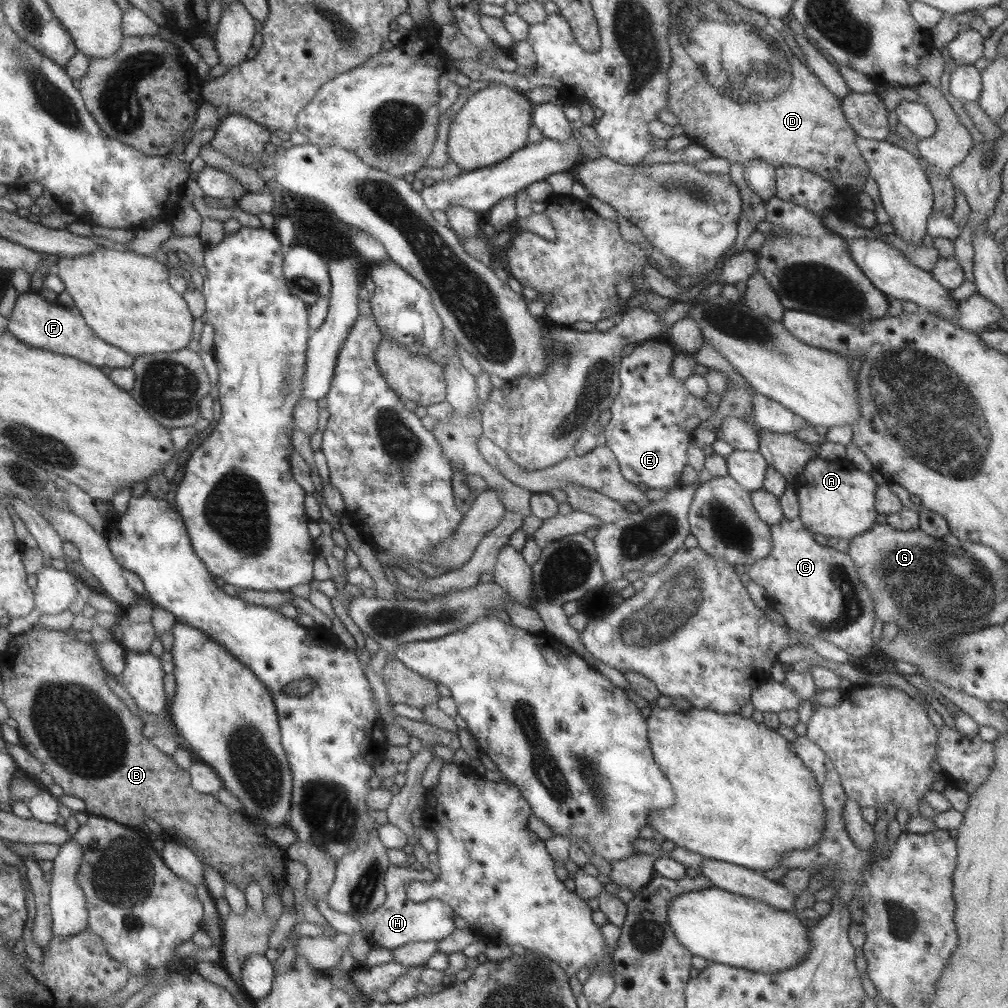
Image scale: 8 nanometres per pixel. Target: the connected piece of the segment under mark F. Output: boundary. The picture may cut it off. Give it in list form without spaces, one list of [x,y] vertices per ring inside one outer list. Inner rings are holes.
[[[26,291],[17,294],[6,330],[25,345],[71,356],[91,364],[91,366],[99,368],[108,366],[114,369],[129,368],[133,364],[134,358],[131,355],[101,340],[85,324],[83,317],[75,306],[65,308],[59,304],[53,304],[47,300],[45,301],[38,293]]]

